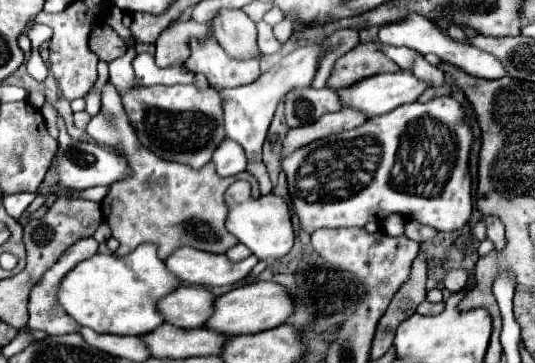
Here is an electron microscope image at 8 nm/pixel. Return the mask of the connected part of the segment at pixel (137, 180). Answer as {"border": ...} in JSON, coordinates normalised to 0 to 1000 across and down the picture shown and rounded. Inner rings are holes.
{"border":[[[198,229],[191,251],[191,311],[168,328],[161,350],[164,372],[172,372],[183,394],[221,394],[232,410],[236,444],[247,466],[243,488],[206,515],[187,565],[191,592],[209,631],[209,653],[224,664],[217,702],[239,702],[265,669],[288,669],[295,680],[295,708],[307,719],[325,686],[344,675],[389,697],[422,697],[445,669],[445,658],[419,625],[426,592],[419,532],[437,499],[460,493],[471,504],[471,543],[482,543],[482,504],[467,477],[456,471],[434,488],[407,488],[400,449],[385,449],[378,466],[359,466],[344,449],[299,438],[258,388],[228,295],[228,273],[209,229]],[[191,311],[209,311],[213,344],[202,344]]]}

